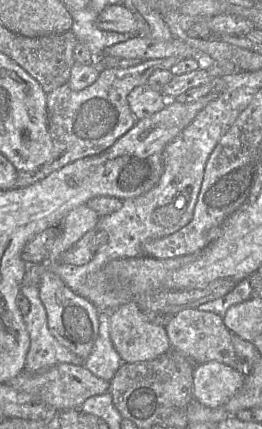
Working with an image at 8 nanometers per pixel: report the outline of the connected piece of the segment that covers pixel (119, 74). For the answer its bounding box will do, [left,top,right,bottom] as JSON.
[16,55,186,188]

